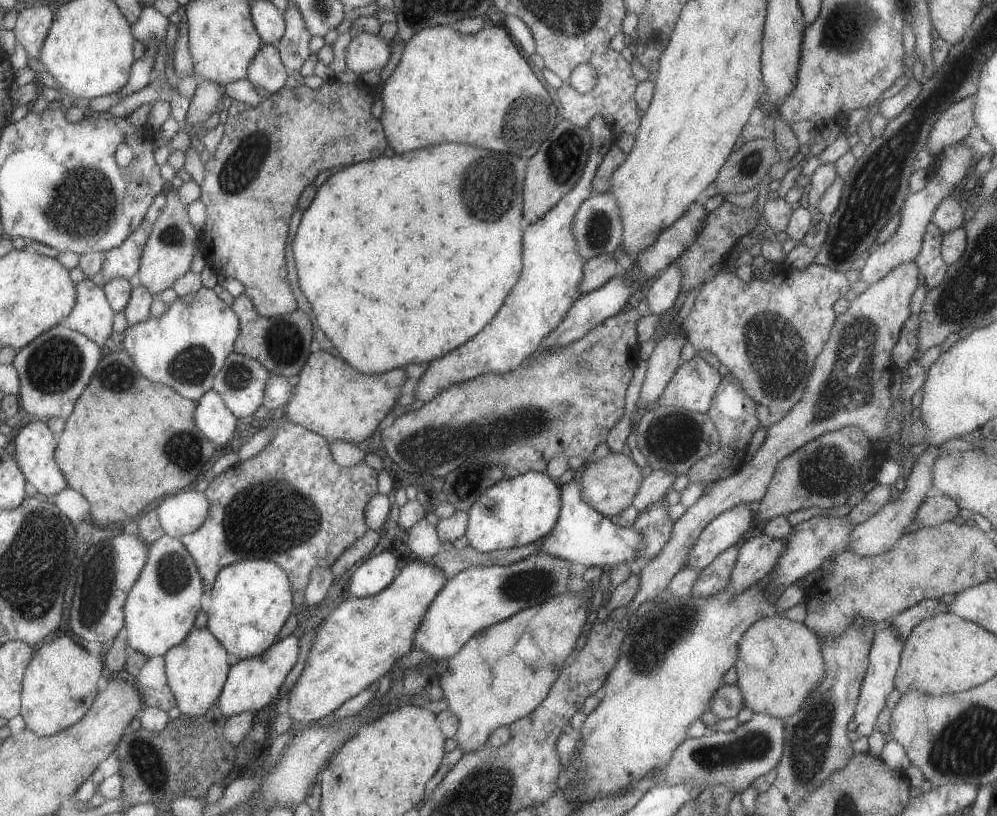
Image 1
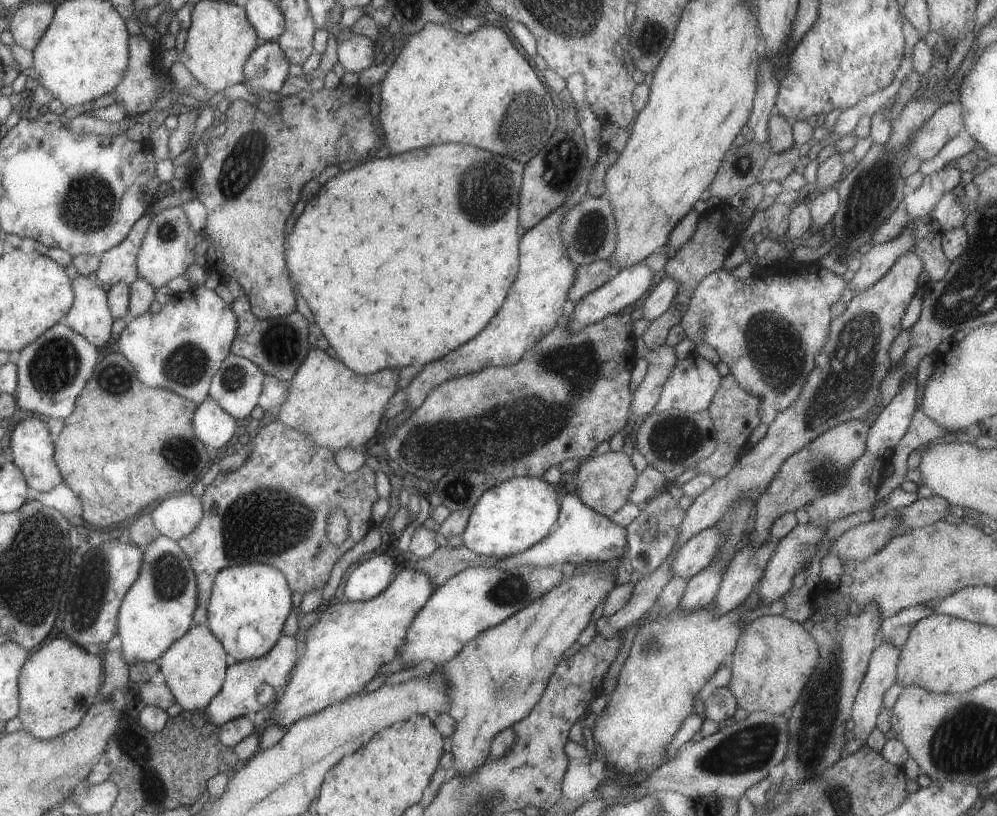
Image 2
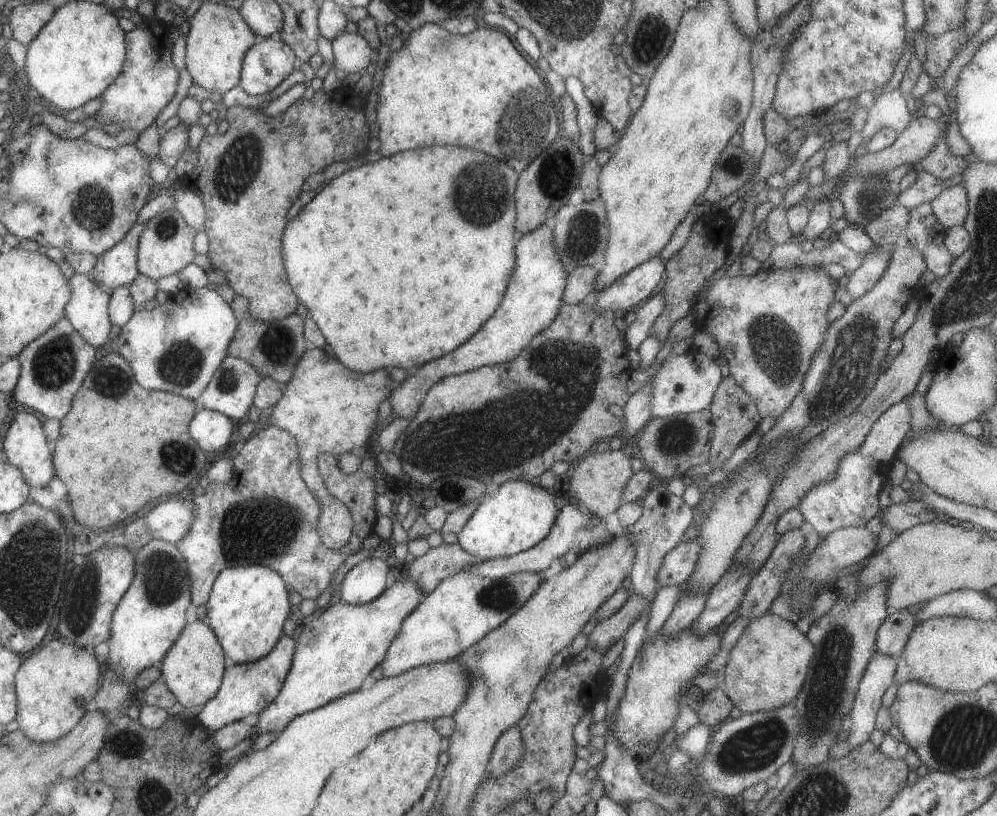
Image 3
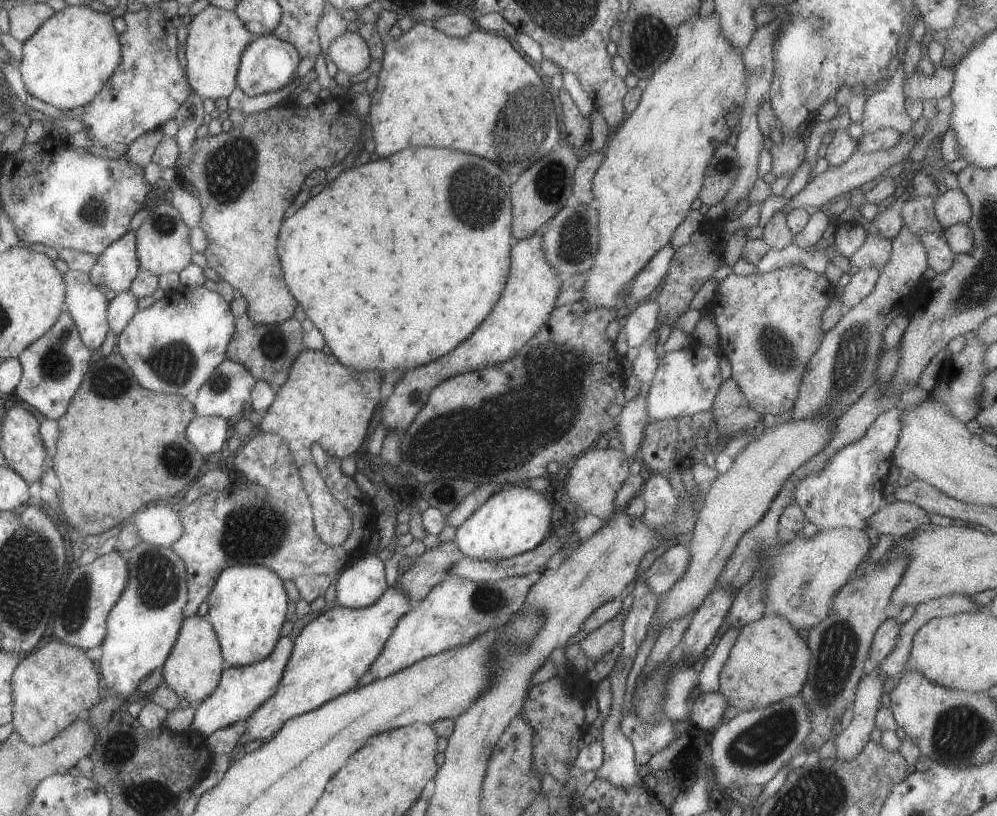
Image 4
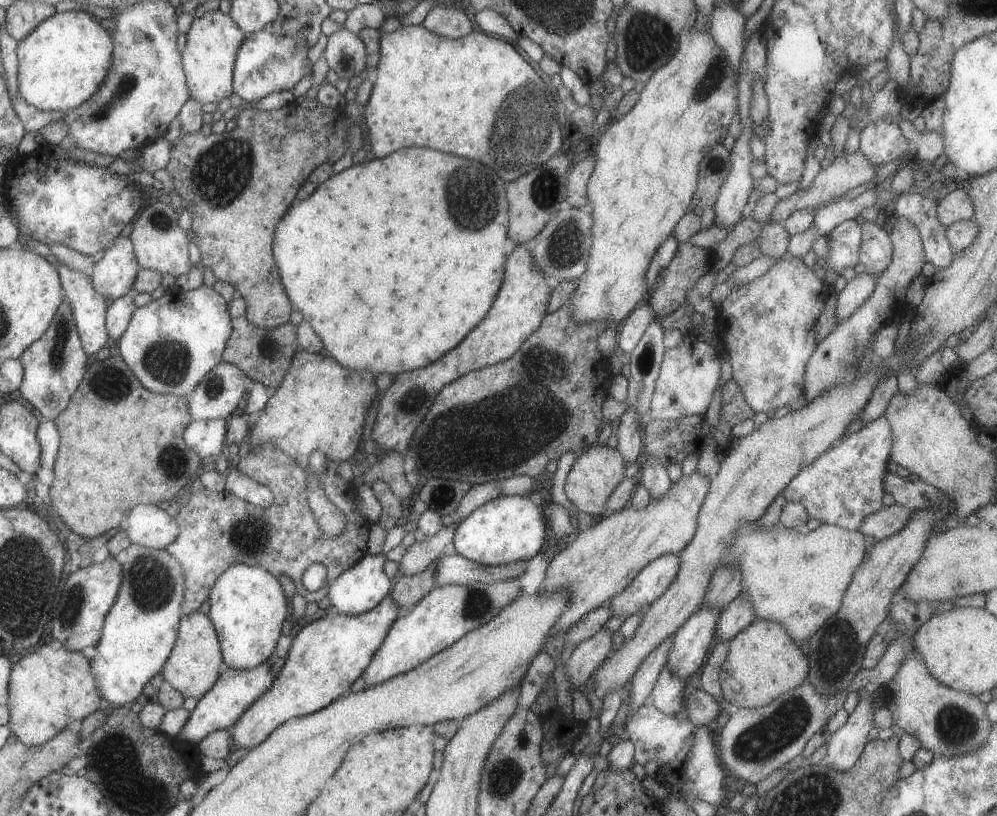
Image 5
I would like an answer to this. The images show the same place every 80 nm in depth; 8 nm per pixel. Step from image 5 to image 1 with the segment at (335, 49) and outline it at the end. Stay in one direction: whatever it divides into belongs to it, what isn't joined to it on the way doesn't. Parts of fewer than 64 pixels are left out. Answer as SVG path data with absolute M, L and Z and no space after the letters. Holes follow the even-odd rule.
M361 33L352 37L344 52L346 68L357 76L368 70L381 70L389 60L391 44L382 40L379 33Z

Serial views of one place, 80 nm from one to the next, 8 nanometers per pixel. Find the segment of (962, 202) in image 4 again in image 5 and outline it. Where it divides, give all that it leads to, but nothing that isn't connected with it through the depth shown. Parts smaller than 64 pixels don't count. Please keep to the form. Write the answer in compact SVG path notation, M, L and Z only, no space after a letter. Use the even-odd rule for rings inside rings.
M959 186L936 203L937 218L944 227L957 221L973 220L973 211L971 199Z

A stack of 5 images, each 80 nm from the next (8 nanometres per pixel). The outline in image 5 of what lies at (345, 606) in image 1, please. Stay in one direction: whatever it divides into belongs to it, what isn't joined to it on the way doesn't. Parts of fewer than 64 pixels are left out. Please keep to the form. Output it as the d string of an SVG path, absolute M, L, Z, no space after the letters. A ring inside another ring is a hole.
M385 595L367 612L346 615L332 609L308 622L292 638L284 665L268 691L248 706L234 728L229 729L232 750L257 746L287 719L311 714L342 697L352 682L362 676L393 621L400 615L407 615L413 607L409 604L400 607L391 595Z

